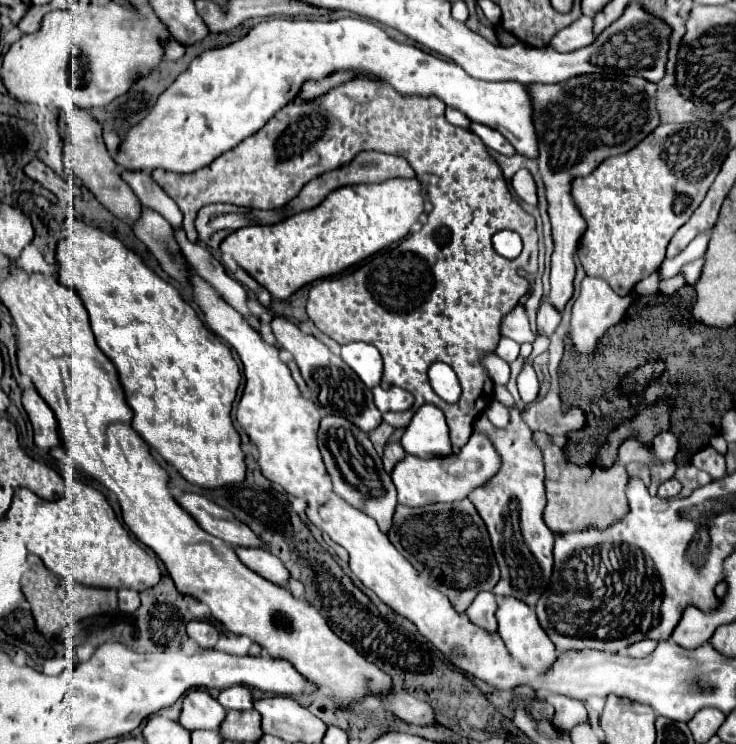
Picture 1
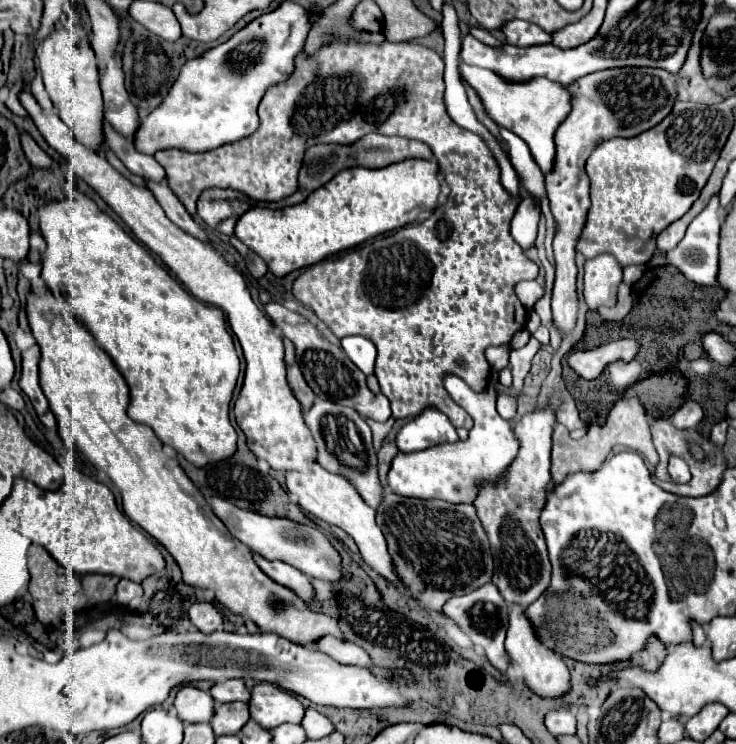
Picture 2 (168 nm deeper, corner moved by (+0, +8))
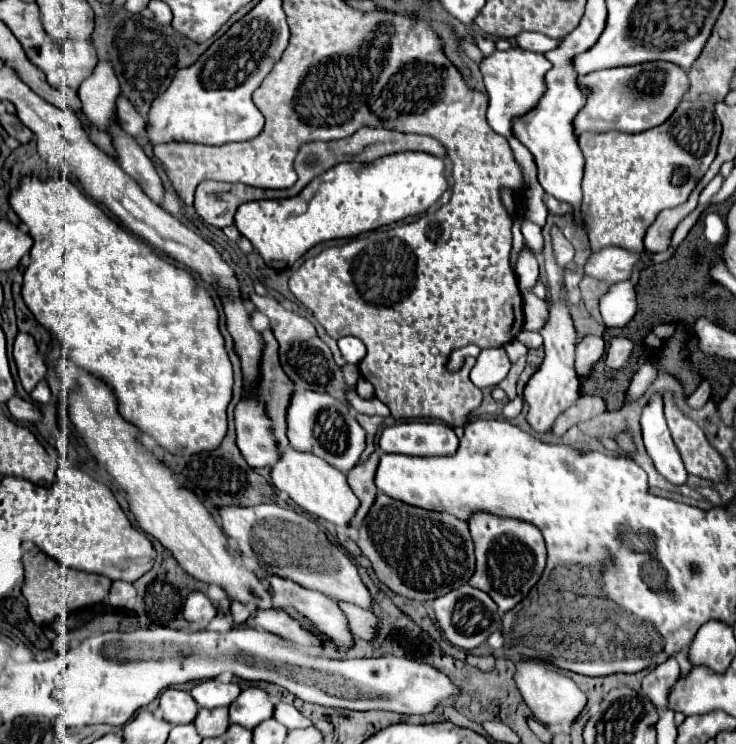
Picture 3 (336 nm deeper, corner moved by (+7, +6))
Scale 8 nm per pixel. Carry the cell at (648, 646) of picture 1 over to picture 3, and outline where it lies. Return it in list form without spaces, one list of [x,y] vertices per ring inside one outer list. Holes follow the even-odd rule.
[[[671,656],[667,658],[663,664],[657,664],[653,668],[649,668],[647,676],[643,678],[643,688],[647,692],[647,696],[651,698],[651,702],[655,706],[659,706],[661,710],[667,708],[667,692],[673,686],[673,682],[677,681],[680,675],[680,667],[677,660]],[[675,662],[675,666],[671,664]]]

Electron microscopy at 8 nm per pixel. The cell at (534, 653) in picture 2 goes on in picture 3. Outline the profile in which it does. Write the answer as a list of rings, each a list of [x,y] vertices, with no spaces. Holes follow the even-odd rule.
[[[521,660],[517,664],[515,684],[517,684],[525,704],[531,708],[535,718],[543,724],[563,724],[563,722],[573,724],[573,720],[579,716],[579,712],[583,710],[583,706],[587,702],[585,694],[577,688],[577,684],[571,678],[559,674],[557,670],[549,668],[541,660]]]

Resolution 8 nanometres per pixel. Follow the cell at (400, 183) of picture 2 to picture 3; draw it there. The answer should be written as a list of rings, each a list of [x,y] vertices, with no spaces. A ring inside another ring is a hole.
[[[391,154],[371,164],[345,162],[309,182],[297,198],[245,202],[235,214],[235,226],[263,256],[269,268],[281,270],[295,264],[321,242],[355,238],[425,212],[449,188],[443,178],[443,168],[443,158],[431,154]]]

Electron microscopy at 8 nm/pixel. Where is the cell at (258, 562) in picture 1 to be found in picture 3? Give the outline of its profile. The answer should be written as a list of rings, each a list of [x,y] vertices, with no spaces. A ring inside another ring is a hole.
[[[267,574],[267,582],[275,594],[283,594],[295,610],[299,610],[305,618],[309,618],[319,630],[319,634],[333,638],[341,650],[353,644],[353,636],[349,632],[347,620],[331,598],[327,598],[317,590],[307,590],[295,584],[293,580],[275,574]]]

